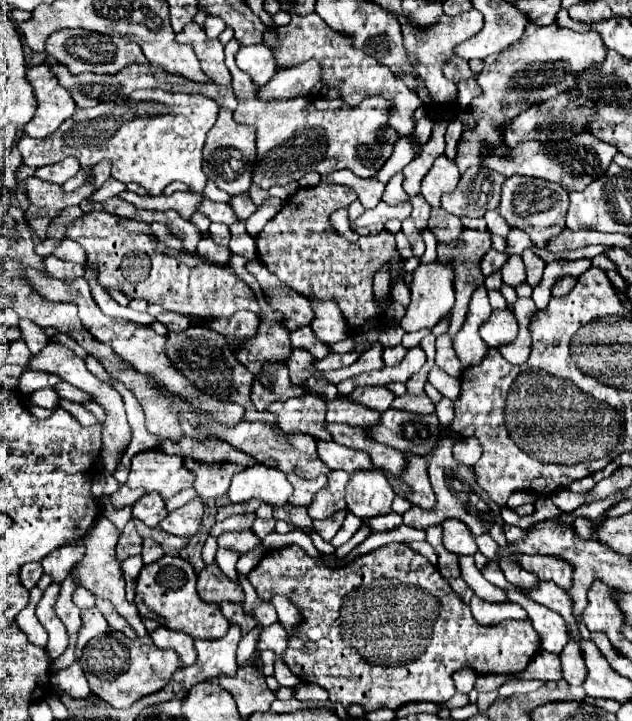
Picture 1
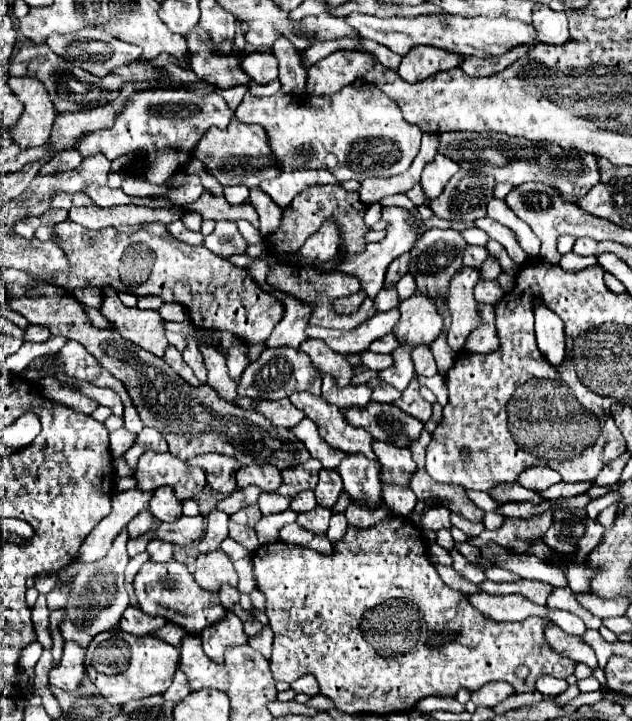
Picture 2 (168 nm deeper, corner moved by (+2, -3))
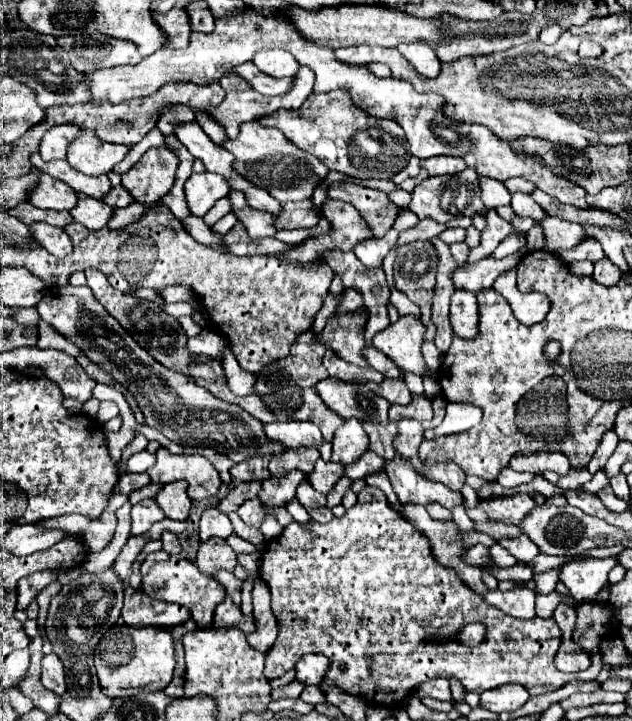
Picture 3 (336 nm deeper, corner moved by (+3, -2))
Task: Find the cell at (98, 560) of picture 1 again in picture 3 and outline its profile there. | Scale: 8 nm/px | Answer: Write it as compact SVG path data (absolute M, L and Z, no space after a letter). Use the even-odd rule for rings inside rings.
M48 654L42 658L42 684L56 694L66 692L64 666L56 654Z

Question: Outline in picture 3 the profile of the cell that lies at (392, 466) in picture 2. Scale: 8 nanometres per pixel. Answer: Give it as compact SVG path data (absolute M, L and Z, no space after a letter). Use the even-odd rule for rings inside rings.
M364 422L362 424L366 434L368 434L368 440L370 440L370 450L376 452L378 456L382 458L392 458L394 456L394 438L398 434L398 428L396 428L396 422L388 422L388 424L374 424L374 422Z

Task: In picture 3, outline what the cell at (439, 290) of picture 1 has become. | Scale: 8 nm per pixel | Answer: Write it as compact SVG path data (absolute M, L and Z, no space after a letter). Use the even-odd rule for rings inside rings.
M402 316L398 322L380 330L372 344L380 352L384 352L402 372L424 374L426 362L422 358L422 342L424 342L424 324L414 316Z

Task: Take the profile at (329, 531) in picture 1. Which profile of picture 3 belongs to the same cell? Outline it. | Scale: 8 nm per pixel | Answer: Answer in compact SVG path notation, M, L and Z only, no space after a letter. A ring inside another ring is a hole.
M302 480L302 484L296 488L296 498L298 498L298 502L300 502L306 510L326 506L326 496L320 494L318 490L314 490L308 480Z

